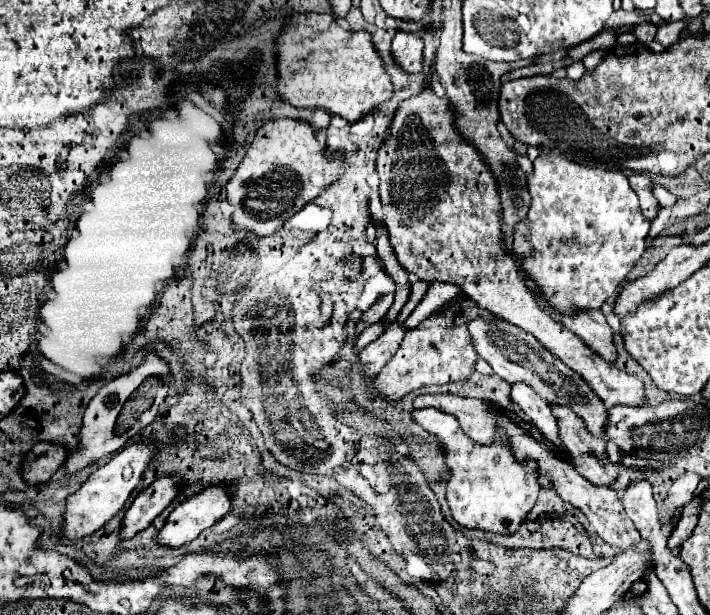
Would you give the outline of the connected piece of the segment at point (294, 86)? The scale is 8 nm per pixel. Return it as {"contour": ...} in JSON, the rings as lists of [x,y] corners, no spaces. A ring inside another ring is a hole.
{"contour":[[[308,14],[292,18],[280,34],[278,40],[278,74],[280,74],[280,94],[292,106],[322,106],[328,112],[346,118],[348,122],[362,120],[378,104],[394,96],[394,84],[386,72],[384,58],[372,44],[372,34],[352,32],[336,24],[330,14]]]}

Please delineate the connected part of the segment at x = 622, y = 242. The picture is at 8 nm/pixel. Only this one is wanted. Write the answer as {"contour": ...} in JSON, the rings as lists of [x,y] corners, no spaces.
{"contour":[[[538,156],[534,160],[534,172],[528,176],[528,188],[532,206],[528,218],[516,226],[512,242],[512,250],[520,260],[520,270],[536,280],[552,308],[562,312],[572,312],[574,308],[600,308],[616,294],[624,276],[642,256],[644,236],[650,230],[650,222],[642,216],[638,196],[630,188],[628,178],[620,172],[580,166],[564,156]]]}

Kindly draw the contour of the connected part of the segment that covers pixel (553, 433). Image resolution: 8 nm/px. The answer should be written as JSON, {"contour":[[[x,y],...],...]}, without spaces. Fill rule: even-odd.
{"contour":[[[514,384],[512,386],[512,400],[528,414],[530,422],[540,430],[540,434],[558,450],[566,452],[564,442],[560,440],[558,420],[552,416],[550,406],[528,386],[528,384]]]}

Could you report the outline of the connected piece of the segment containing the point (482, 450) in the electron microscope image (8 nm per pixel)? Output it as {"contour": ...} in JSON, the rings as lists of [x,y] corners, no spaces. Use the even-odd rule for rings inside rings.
{"contour":[[[436,408],[414,410],[412,418],[428,432],[436,434],[446,446],[446,464],[450,468],[446,498],[452,518],[464,528],[480,528],[486,532],[510,534],[518,528],[524,516],[532,510],[538,496],[538,474],[536,462],[518,462],[512,452],[504,446],[504,434],[500,432],[496,444],[484,446],[470,440],[452,414]]]}

